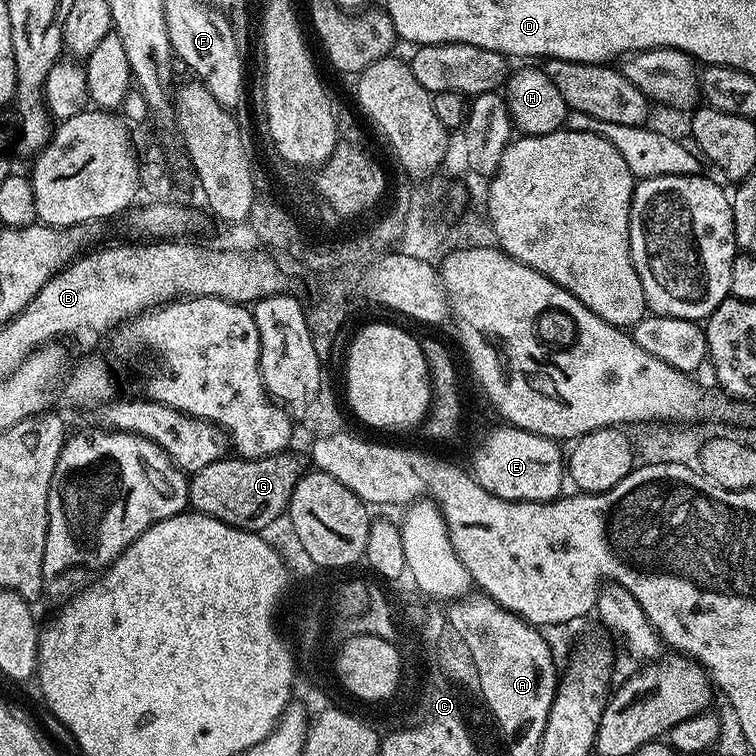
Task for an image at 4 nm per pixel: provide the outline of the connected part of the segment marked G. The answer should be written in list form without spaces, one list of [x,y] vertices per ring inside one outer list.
[[[288,455],[263,456],[260,460],[218,459],[191,477],[188,503],[203,516],[212,516],[235,528],[245,528],[247,532],[265,530],[285,515],[294,486],[302,475],[299,462]]]

